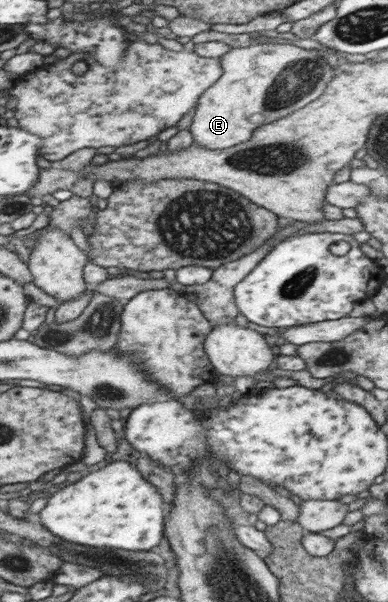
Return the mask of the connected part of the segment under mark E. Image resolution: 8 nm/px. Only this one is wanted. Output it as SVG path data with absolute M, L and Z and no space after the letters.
M255 43L248 47L231 48L219 57L221 76L197 100L197 108L187 127L193 144L214 150L229 149L245 143L253 130L278 118L252 118L264 112L266 88L274 84L276 76L290 64L312 60L314 50L302 50L290 44Z

